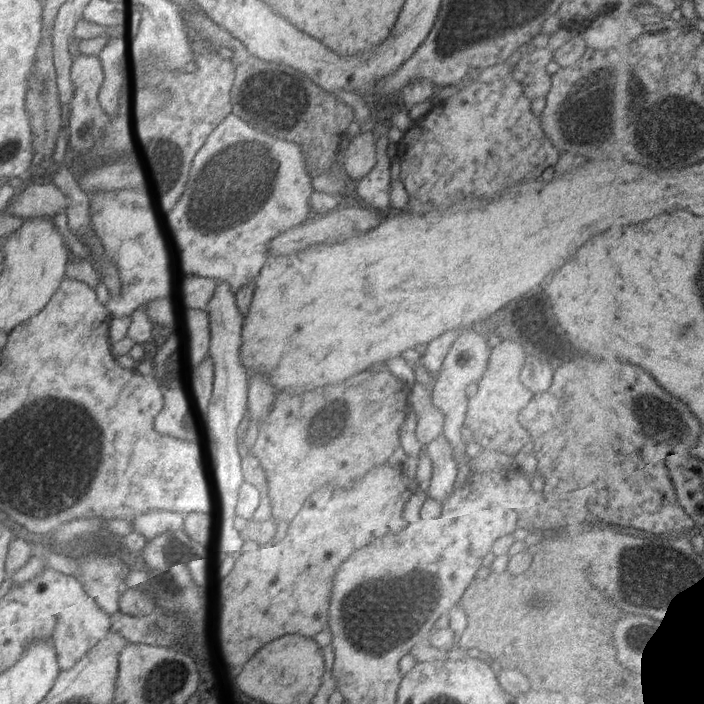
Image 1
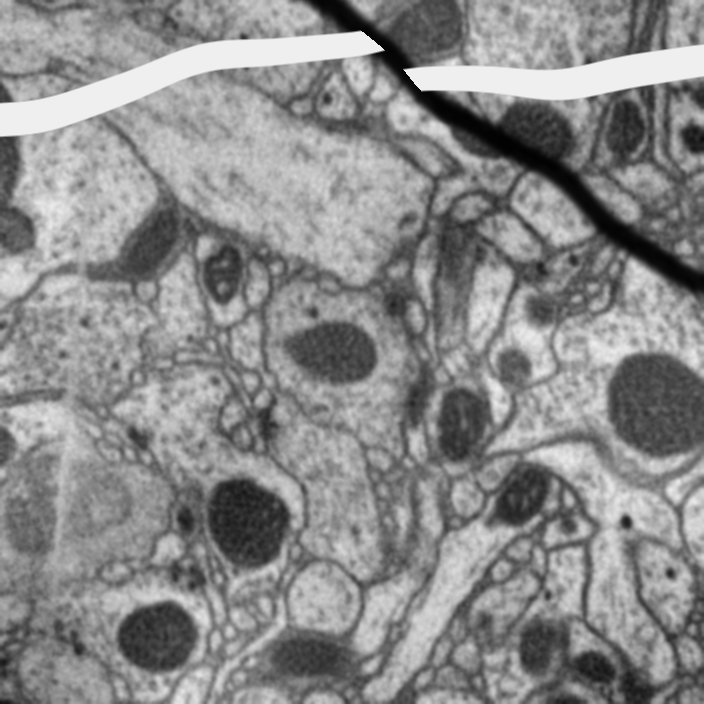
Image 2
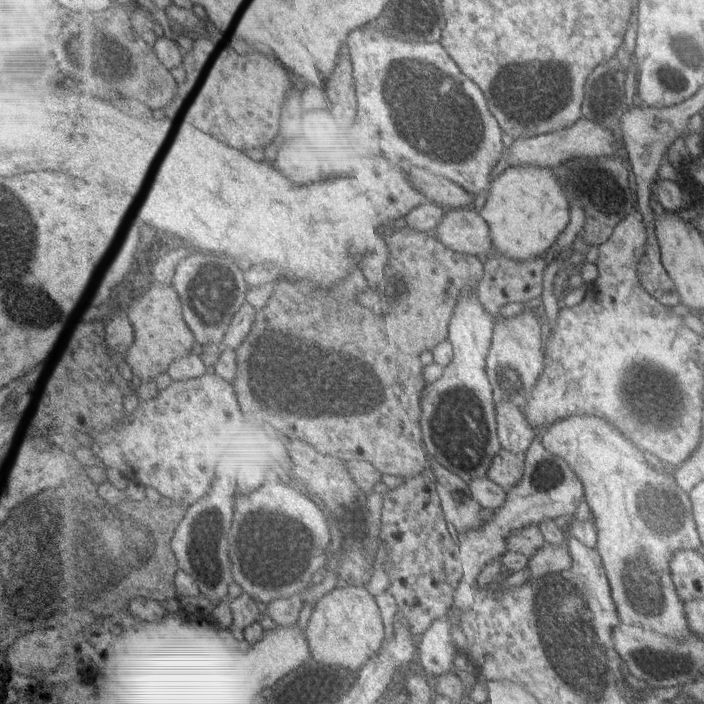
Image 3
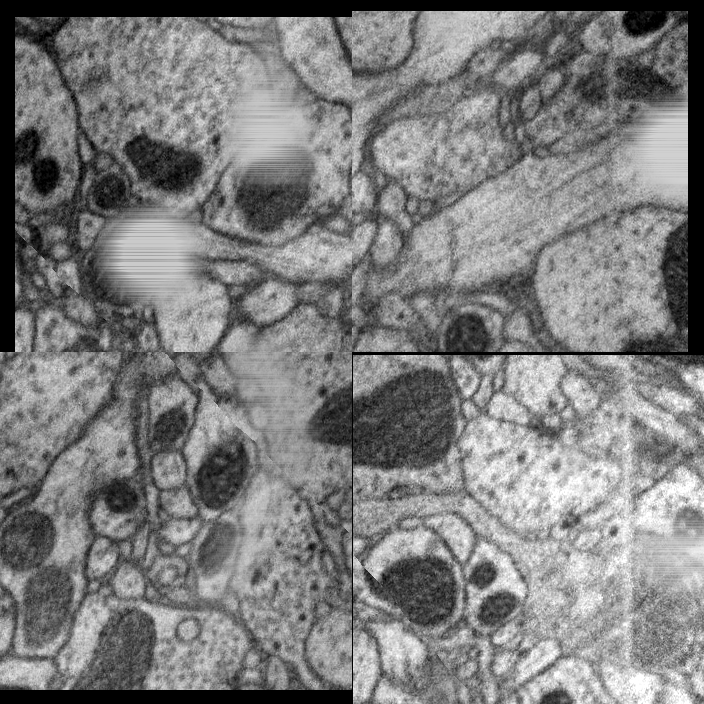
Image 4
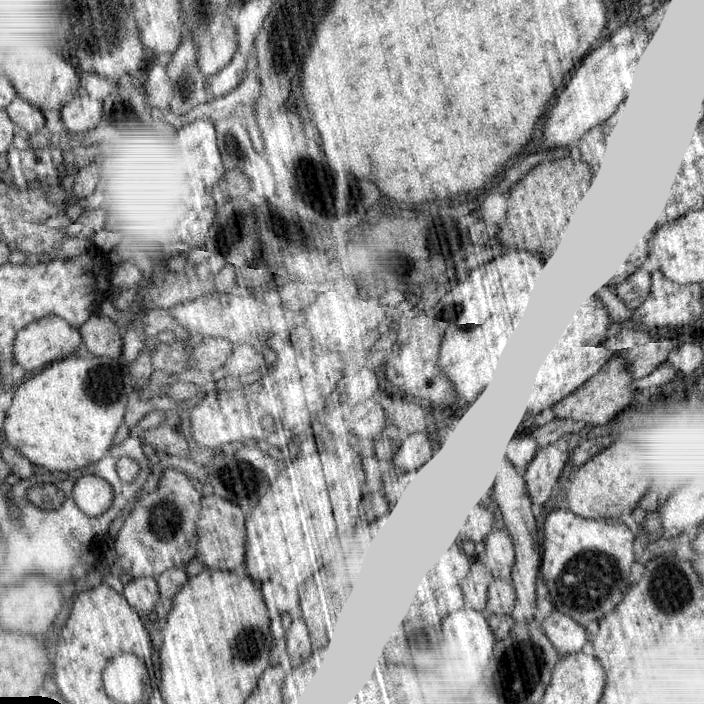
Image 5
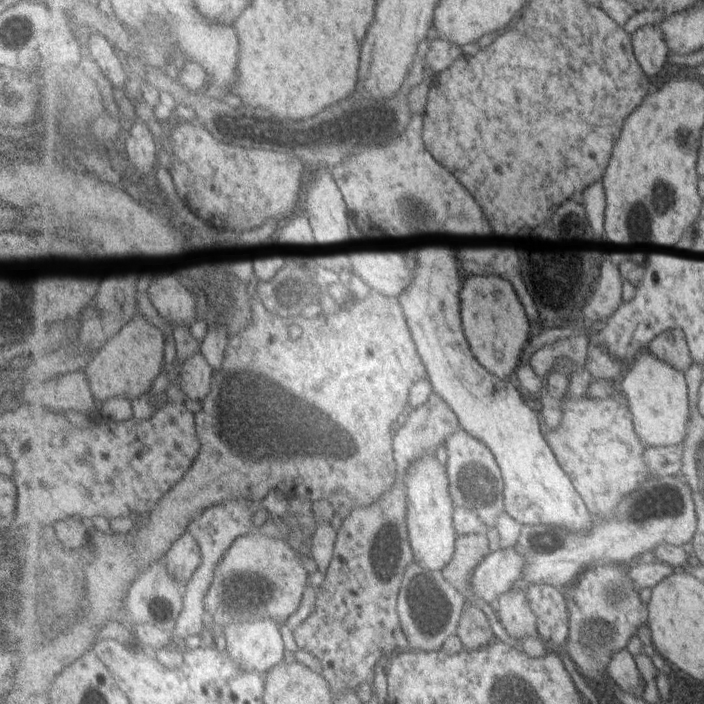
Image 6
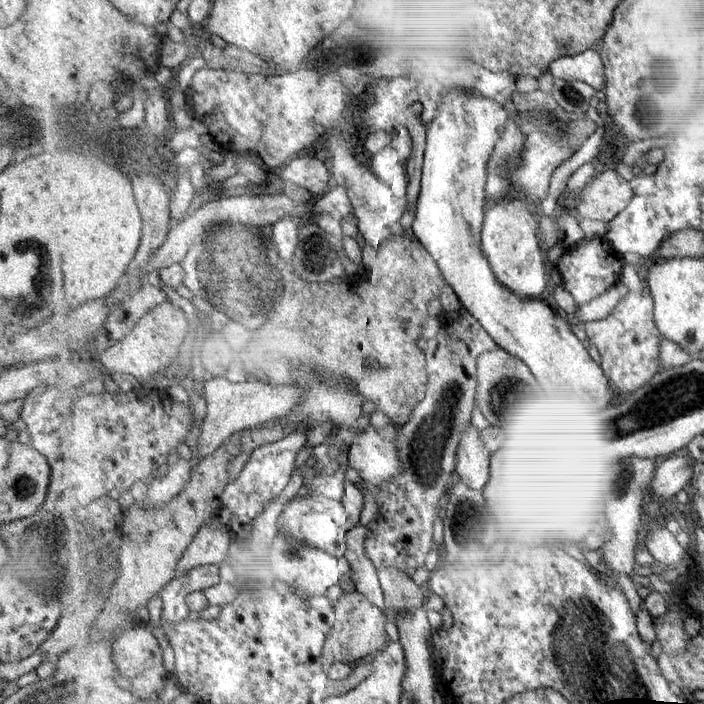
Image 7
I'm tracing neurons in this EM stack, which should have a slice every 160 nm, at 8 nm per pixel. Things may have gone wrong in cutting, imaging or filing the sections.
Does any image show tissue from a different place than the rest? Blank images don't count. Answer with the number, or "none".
5

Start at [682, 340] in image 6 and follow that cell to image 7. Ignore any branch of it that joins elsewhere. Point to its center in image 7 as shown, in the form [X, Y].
[687, 244]

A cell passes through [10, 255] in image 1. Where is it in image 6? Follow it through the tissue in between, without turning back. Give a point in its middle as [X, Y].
[659, 400]

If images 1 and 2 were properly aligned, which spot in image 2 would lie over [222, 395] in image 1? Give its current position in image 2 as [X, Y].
[452, 319]

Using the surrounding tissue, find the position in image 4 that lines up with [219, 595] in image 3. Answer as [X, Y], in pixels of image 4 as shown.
[482, 637]

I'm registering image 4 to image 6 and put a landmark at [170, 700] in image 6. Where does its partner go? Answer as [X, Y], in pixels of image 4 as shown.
[482, 696]

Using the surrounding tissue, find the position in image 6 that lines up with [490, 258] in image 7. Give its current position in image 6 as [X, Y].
[468, 343]

